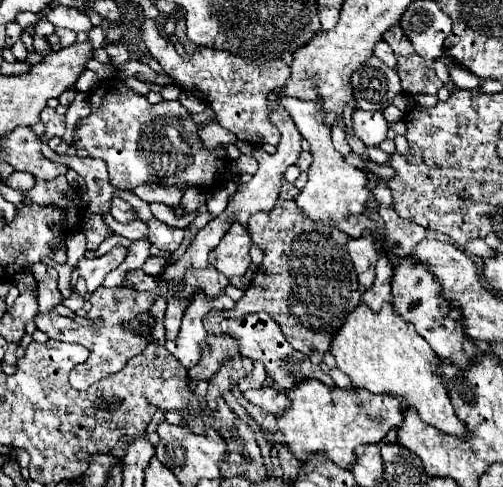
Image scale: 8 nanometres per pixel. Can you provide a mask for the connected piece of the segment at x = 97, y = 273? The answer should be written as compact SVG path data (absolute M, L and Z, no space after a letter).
M116 247L116 249L108 251L106 255L98 255L94 259L86 259L86 257L80 259L80 263L76 267L78 267L80 275L86 279L88 293L96 291L96 287L102 285L104 277L112 269L116 269L124 261L124 257L126 257L126 249L124 247Z

